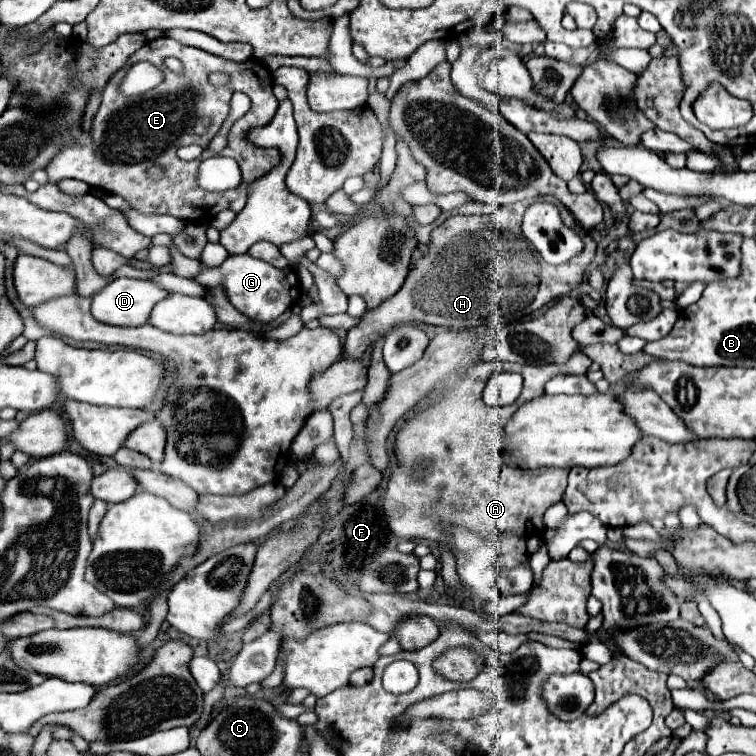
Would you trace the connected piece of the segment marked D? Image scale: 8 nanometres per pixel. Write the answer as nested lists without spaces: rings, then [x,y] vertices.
[[[113,279],[109,281],[99,293],[93,295],[93,303],[91,303],[91,315],[107,325],[123,325],[123,327],[139,327],[147,323],[147,317],[151,313],[151,307],[163,299],[165,295],[169,295],[165,289],[157,287],[151,281],[143,281],[143,279]]]

